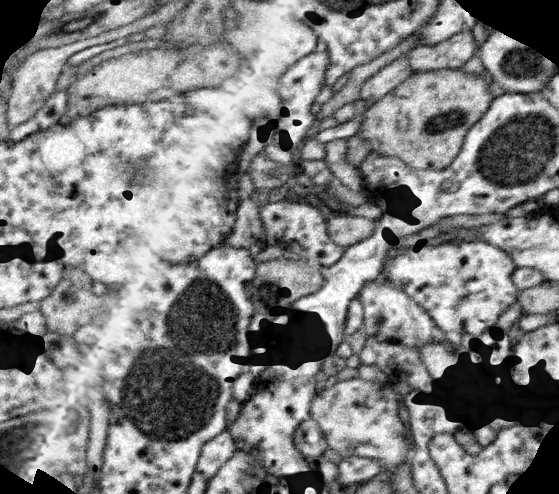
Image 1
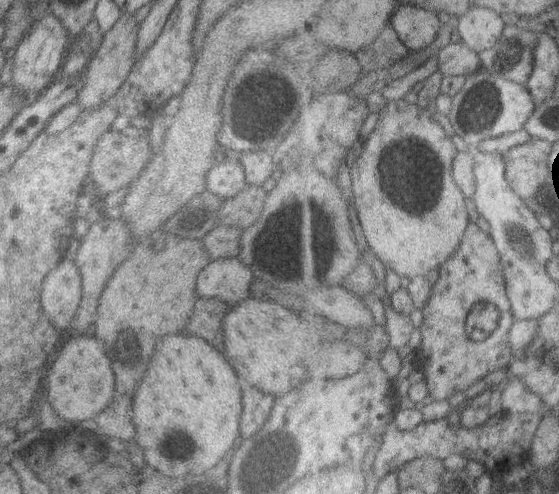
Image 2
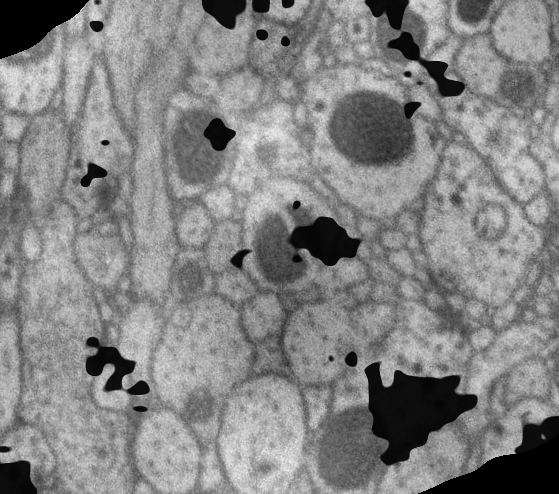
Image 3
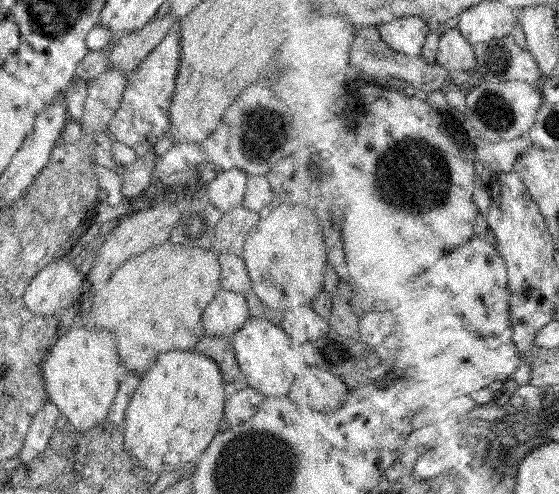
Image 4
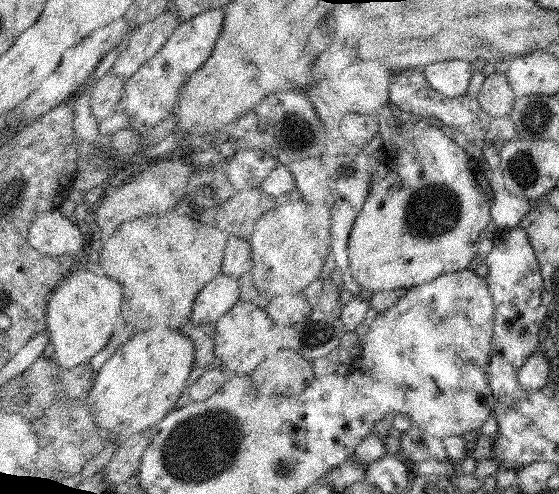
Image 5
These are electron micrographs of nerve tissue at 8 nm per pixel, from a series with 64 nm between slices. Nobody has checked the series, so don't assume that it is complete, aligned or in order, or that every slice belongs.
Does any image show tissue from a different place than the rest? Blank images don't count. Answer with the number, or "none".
1

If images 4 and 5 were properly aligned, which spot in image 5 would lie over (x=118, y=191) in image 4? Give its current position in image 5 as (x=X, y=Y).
(x=109, y=157)

